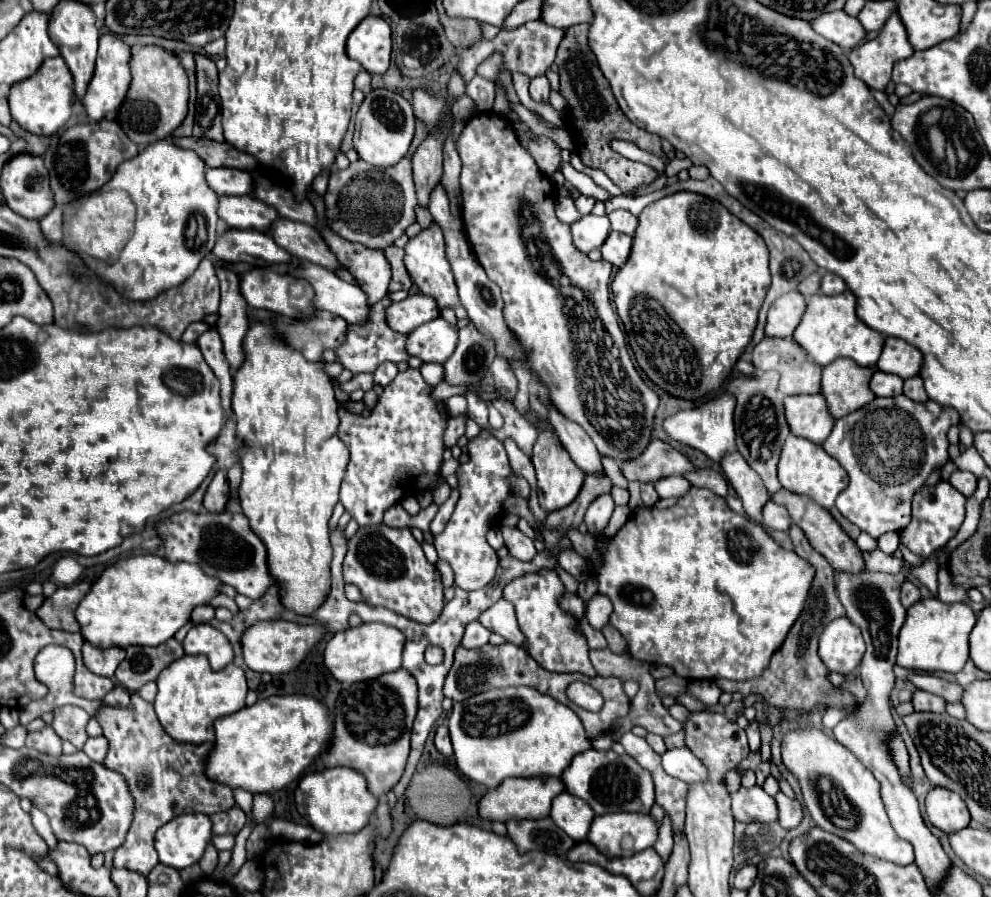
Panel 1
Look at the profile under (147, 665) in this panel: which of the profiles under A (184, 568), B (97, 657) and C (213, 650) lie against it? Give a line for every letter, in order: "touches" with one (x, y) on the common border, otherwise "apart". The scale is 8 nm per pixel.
A: touches (150, 645)
B: touches (119, 663)
C: touches (183, 648)

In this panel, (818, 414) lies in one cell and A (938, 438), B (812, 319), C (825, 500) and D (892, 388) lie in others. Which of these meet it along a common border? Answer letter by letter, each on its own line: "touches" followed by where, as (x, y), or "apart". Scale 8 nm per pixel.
A: touches (830, 432)
B: apart
C: touches (806, 439)
D: apart

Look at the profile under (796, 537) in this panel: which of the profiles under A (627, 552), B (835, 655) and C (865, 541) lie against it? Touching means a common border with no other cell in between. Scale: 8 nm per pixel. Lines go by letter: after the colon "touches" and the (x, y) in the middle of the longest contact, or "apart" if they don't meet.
A: touches (790, 626)
B: touches (818, 640)
C: apart

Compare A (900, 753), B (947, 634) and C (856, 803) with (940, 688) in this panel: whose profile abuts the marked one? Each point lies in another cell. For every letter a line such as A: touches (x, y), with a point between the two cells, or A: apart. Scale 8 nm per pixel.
A: apart
B: touches (926, 672)
C: apart

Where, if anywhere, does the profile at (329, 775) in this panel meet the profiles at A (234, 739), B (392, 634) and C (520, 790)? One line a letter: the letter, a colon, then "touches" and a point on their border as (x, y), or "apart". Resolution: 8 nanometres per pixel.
A: touches (301, 775)
B: apart
C: apart

